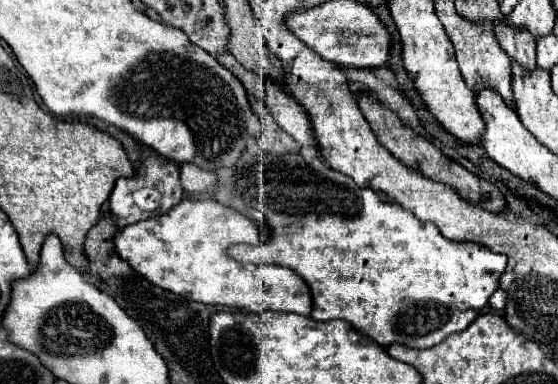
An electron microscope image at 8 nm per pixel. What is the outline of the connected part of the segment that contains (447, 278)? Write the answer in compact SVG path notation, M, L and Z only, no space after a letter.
M243 153L233 167L215 171L217 187L213 199L251 217L269 229L269 237L259 245L233 245L227 255L243 263L275 263L289 267L309 285L313 295L311 317L317 321L343 319L361 335L371 337L381 347L403 343L427 349L441 343L451 333L463 331L487 305L491 293L499 289L499 275L507 257L477 247L477 243L451 243L429 221L419 221L397 203L383 201L375 191L359 187L351 177L331 169L323 159L305 161L299 153Z

